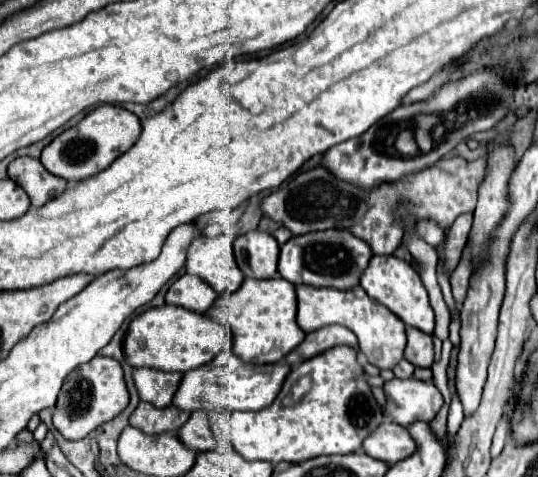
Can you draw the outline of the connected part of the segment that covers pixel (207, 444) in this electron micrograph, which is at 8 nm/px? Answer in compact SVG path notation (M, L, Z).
M195 411L177 435L193 451L209 451L217 447L217 439L209 427L209 417L205 411Z

